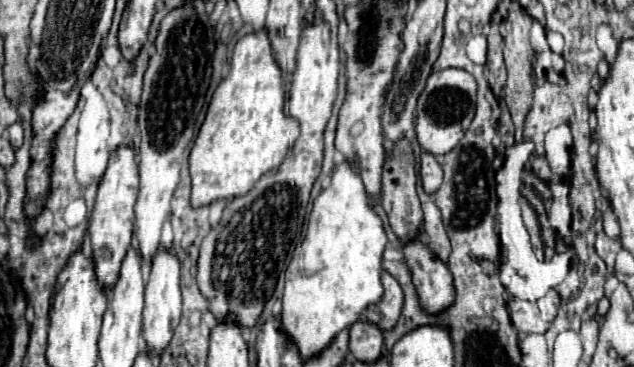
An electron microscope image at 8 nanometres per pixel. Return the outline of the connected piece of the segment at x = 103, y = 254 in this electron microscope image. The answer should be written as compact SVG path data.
M120 147L116 149L112 155L110 155L110 161L108 161L108 169L100 181L100 187L98 187L98 195L96 195L96 203L94 203L94 211L90 215L90 239L92 239L92 259L94 259L94 273L98 275L98 283L102 283L102 287L110 289L114 287L116 279L118 279L118 271L120 271L120 265L126 257L126 251L132 243L132 225L134 225L134 203L136 203L136 197L138 197L138 167L136 167L136 161L134 161L136 153L132 147Z

